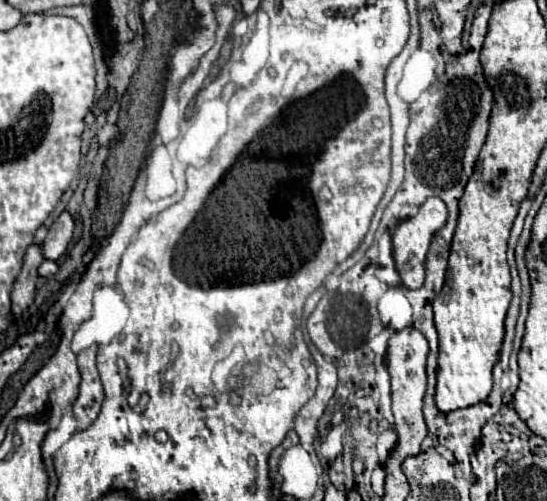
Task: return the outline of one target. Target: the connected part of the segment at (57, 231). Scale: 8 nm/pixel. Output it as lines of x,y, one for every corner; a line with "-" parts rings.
62,212
52,228
48,230
48,236
42,244
42,254
48,260
58,260
67,251
74,233
74,219
68,212

